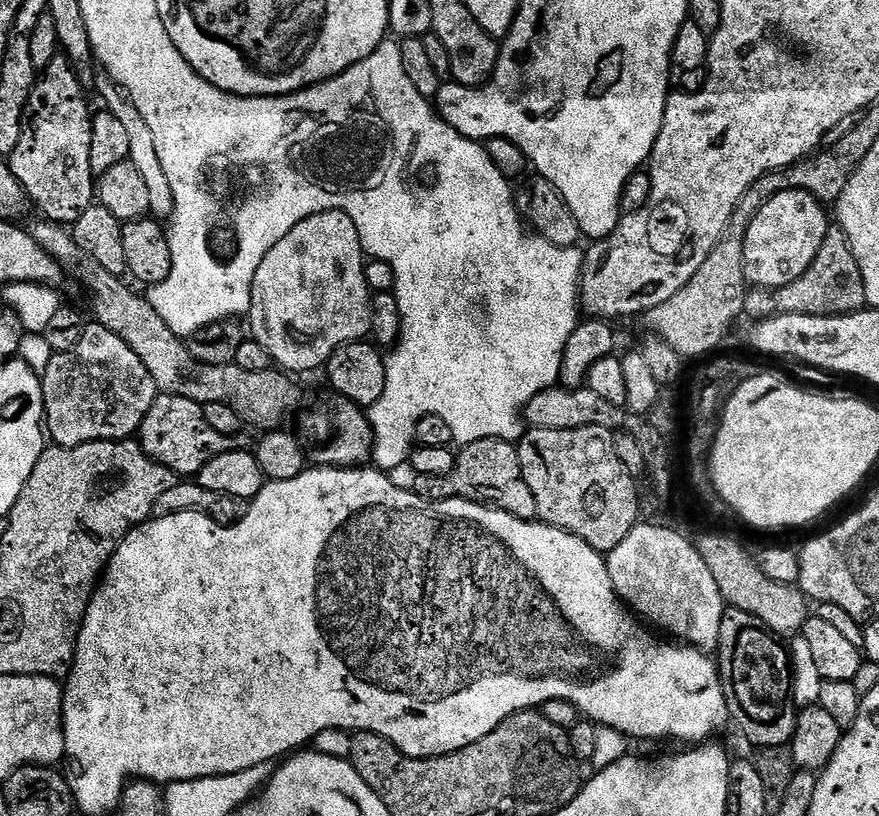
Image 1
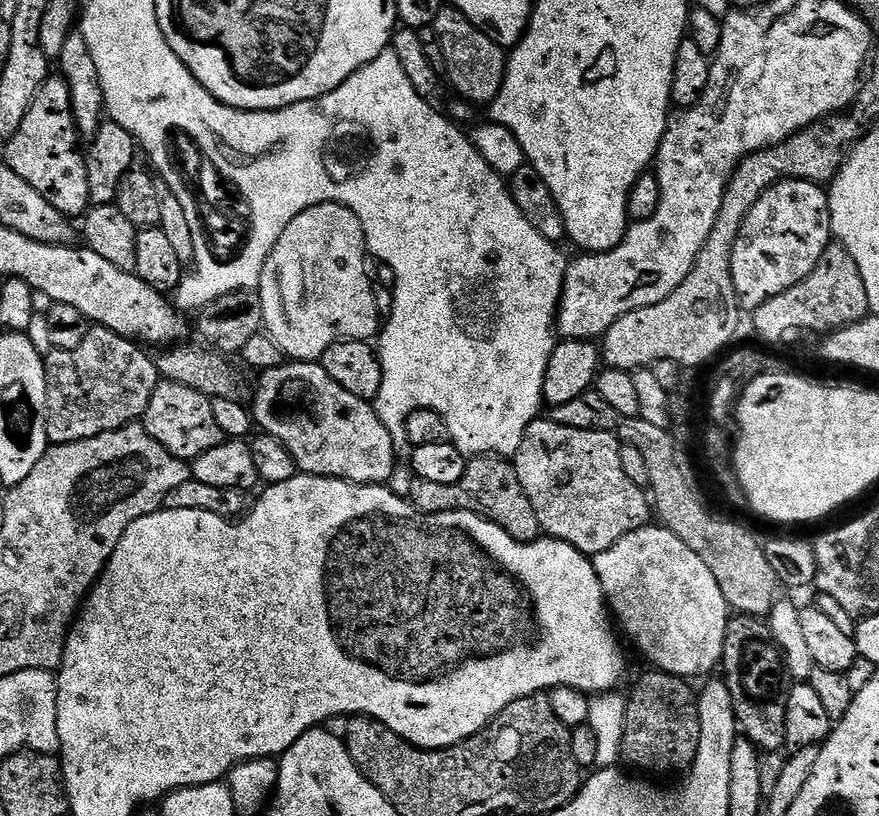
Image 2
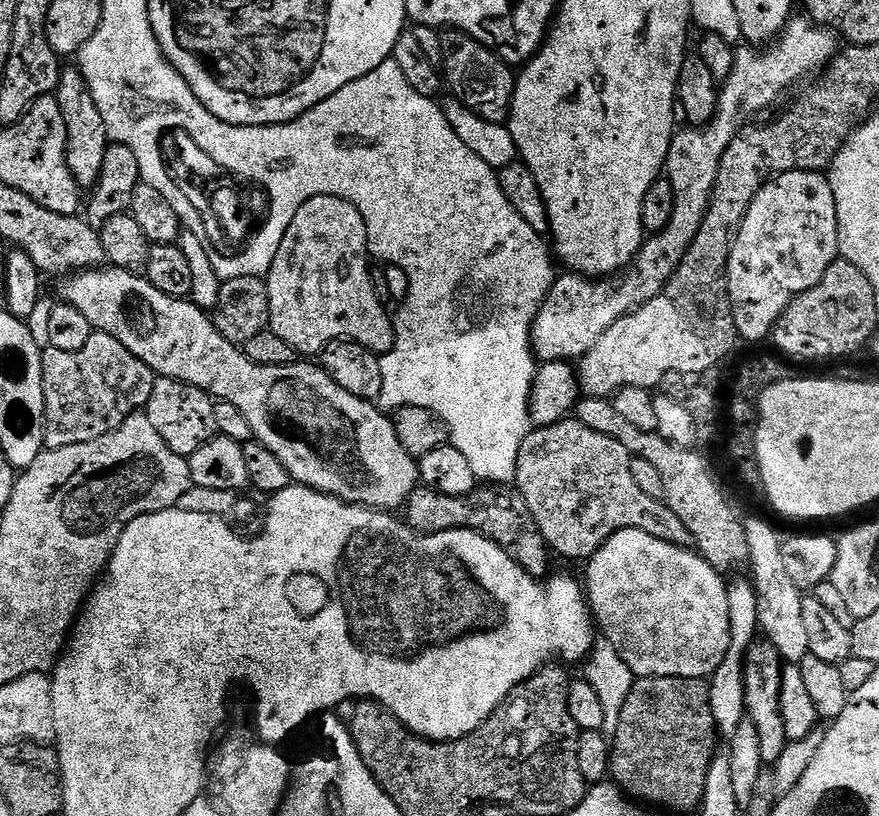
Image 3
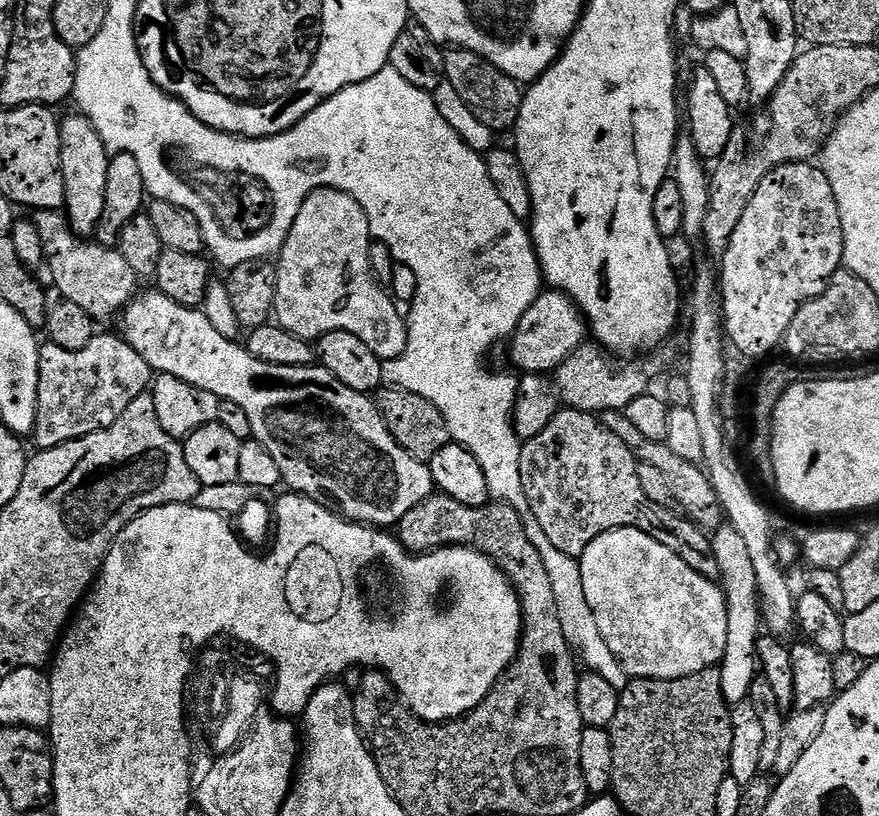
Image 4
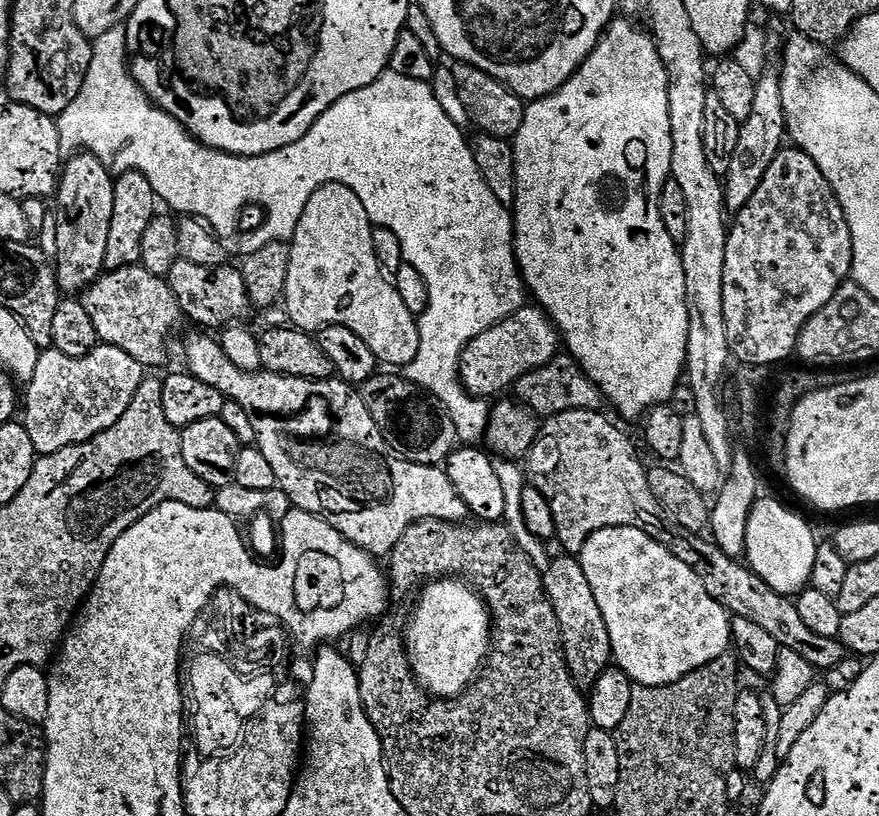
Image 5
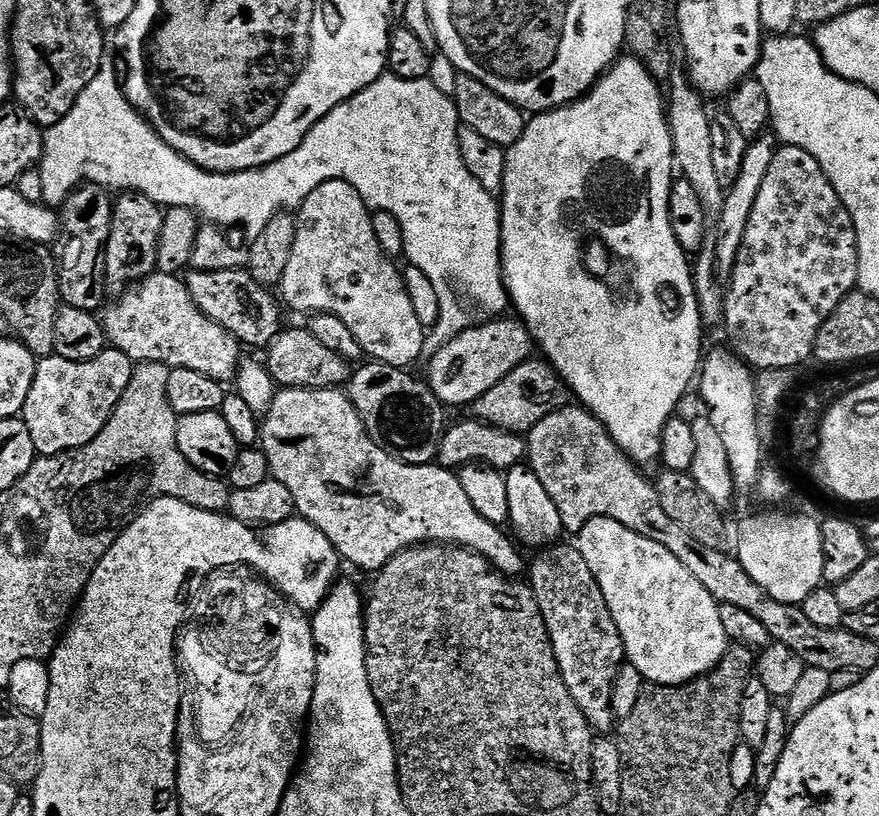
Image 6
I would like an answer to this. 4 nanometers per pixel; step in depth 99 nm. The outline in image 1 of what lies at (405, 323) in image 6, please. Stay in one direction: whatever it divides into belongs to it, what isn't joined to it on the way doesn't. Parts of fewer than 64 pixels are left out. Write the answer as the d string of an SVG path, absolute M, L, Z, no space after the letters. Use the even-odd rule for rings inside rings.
M323 212L298 222L298 226L294 226L294 230L290 230L290 234L286 234L286 238L282 238L282 242L278 242L278 246L274 246L274 250L270 250L270 254L266 254L266 258L262 258L262 266L258 266L258 274L254 274L252 308L246 314L247 319L252 319L252 328L250 324L251 339L258 341L270 354L273 365L279 366L285 373L296 374L292 372L312 372L315 368L323 369L330 357L343 344L355 344L363 341L370 333L370 306L372 305L373 293L367 284L366 274L364 273L365 265L366 253L358 238L358 230L346 213Z

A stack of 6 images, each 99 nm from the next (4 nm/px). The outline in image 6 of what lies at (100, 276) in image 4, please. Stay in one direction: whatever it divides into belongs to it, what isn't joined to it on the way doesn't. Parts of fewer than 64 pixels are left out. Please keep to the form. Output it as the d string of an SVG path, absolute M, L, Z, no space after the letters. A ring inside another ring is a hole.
M155 271L139 284L133 284L112 303L102 312L104 335L111 347L134 362L164 364L170 369L198 370L198 374L206 374L221 382L235 377L242 359L240 341L218 326L218 322L202 314L179 275Z

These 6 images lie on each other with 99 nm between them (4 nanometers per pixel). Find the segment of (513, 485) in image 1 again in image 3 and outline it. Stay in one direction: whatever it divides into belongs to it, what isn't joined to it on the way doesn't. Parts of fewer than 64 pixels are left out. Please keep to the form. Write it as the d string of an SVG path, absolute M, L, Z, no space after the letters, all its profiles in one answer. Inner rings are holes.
M489 483L477 487L471 496L447 496L433 488L418 486L408 495L408 503L403 505L402 512L405 512L408 527L421 534L447 528L479 530L506 550L506 554L510 554L510 558L514 558L514 562L523 566L531 576L544 578L549 575L549 546L542 538L542 530L538 530L538 522L534 522L534 514L530 514L530 506L526 506L515 487Z

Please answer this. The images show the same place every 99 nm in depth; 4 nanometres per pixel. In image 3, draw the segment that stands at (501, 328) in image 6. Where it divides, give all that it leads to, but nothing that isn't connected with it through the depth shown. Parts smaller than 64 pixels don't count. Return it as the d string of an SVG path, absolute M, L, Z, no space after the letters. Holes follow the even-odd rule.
M804 14L793 15L783 32L775 42L764 47L743 46L735 49L733 70L719 85L716 107L707 124L703 126L684 126L672 138L666 161L666 178L672 183L674 190L674 210L670 222L660 232L649 235L640 246L640 253L634 257L627 268L615 273L611 278L596 279L579 274L557 275L552 282L552 289L542 302L538 314L532 323L532 354L537 361L549 364L555 360L579 361L581 356L618 322L618 318L628 316L635 308L641 308L650 298L654 298L666 286L666 282L678 270L690 242L694 242L694 234L698 234L698 226L702 226L702 218L708 209L708 203L714 190L714 182L718 178L718 166L722 162L722 154L726 146L730 146L740 129L753 123L767 108L772 108L784 96L787 88L795 89L803 76L811 77L812 71L823 69L838 51L837 33L825 28Z

